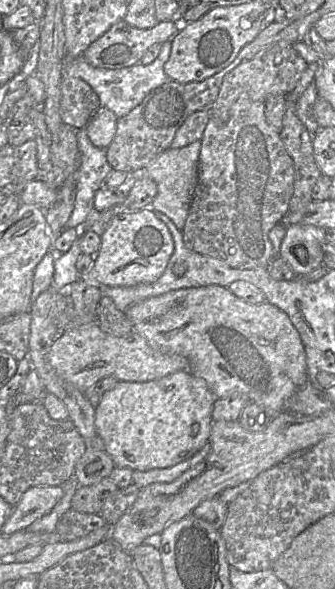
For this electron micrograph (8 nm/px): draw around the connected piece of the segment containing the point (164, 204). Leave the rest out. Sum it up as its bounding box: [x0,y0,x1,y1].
[130,140,201,232]

